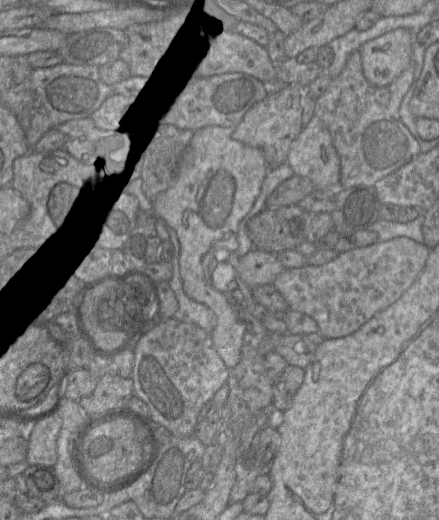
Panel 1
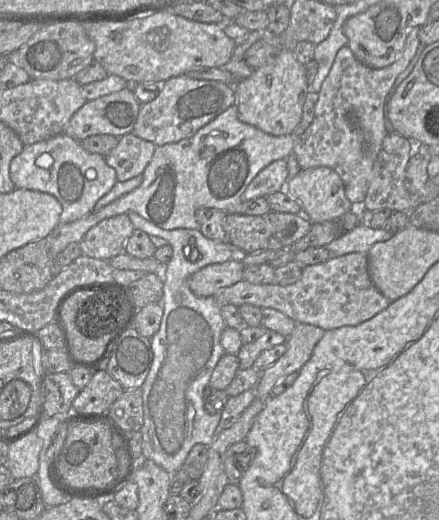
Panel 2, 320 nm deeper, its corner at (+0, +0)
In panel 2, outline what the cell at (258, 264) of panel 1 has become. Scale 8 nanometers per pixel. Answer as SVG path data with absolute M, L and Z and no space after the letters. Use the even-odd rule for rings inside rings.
M239 257L224 263L210 264L189 276L187 284L198 297L215 296L220 289L243 280L245 267Z

